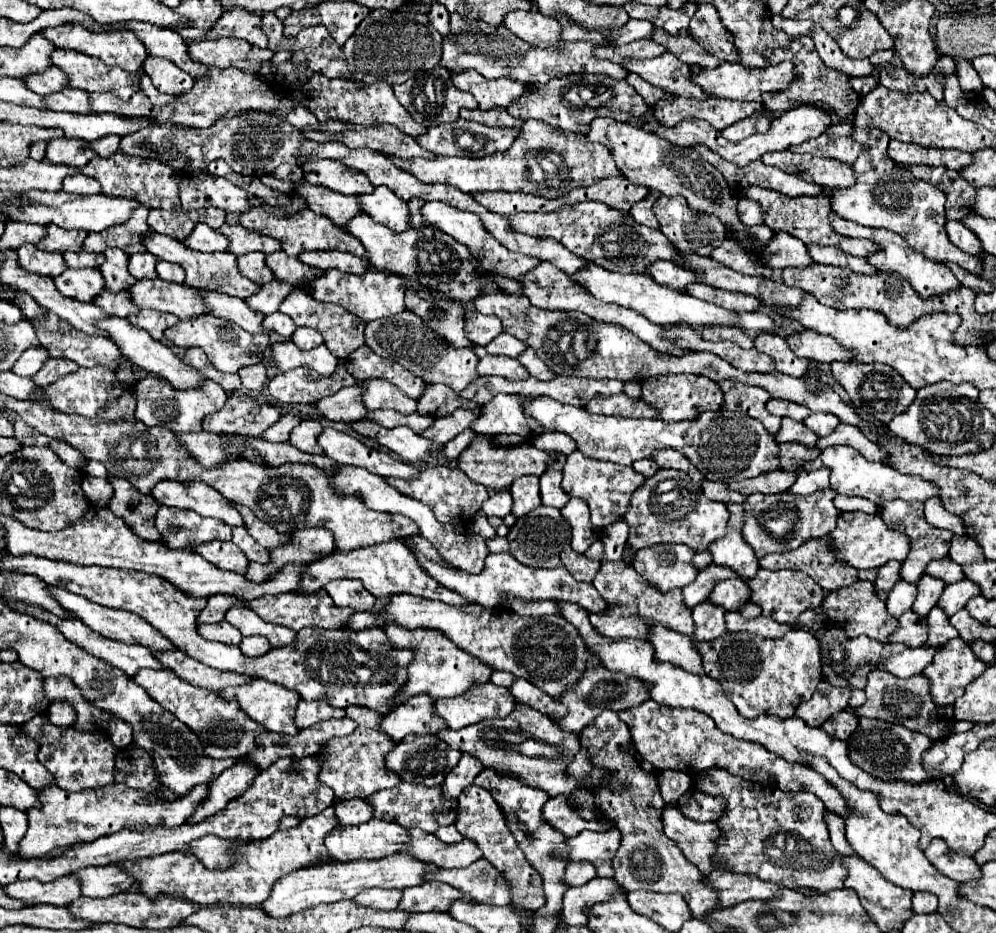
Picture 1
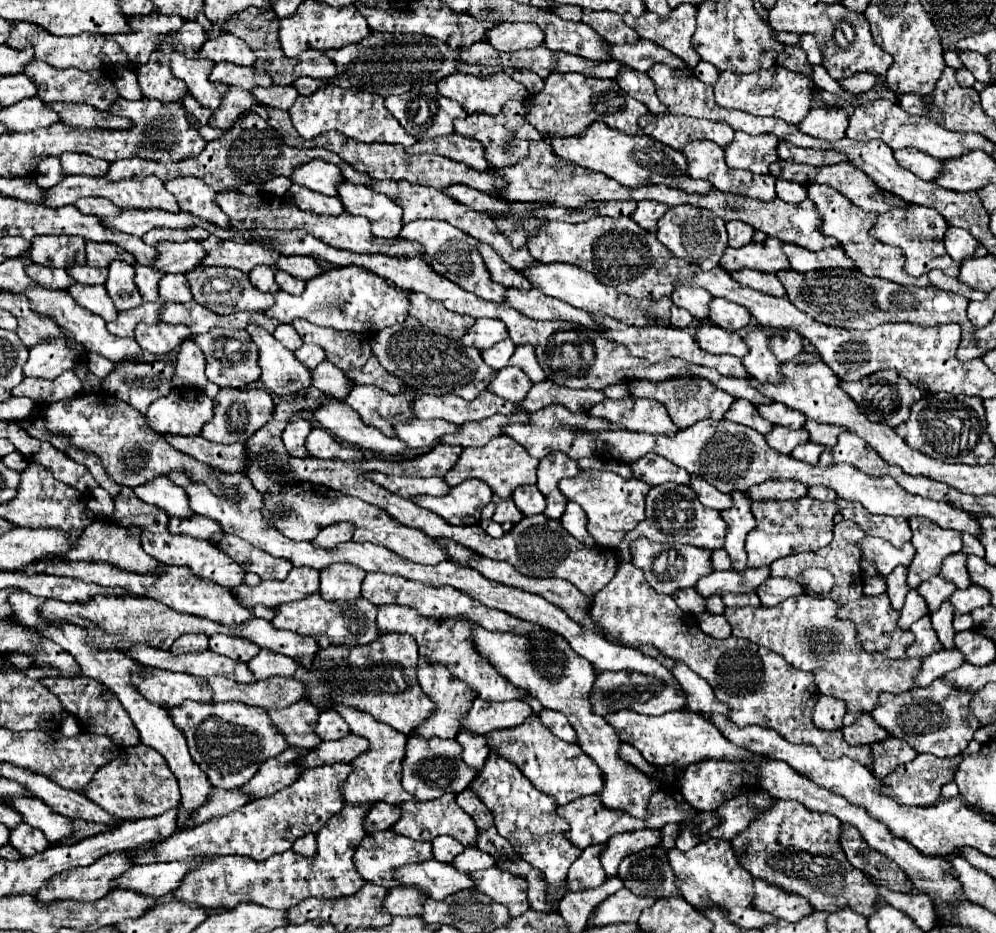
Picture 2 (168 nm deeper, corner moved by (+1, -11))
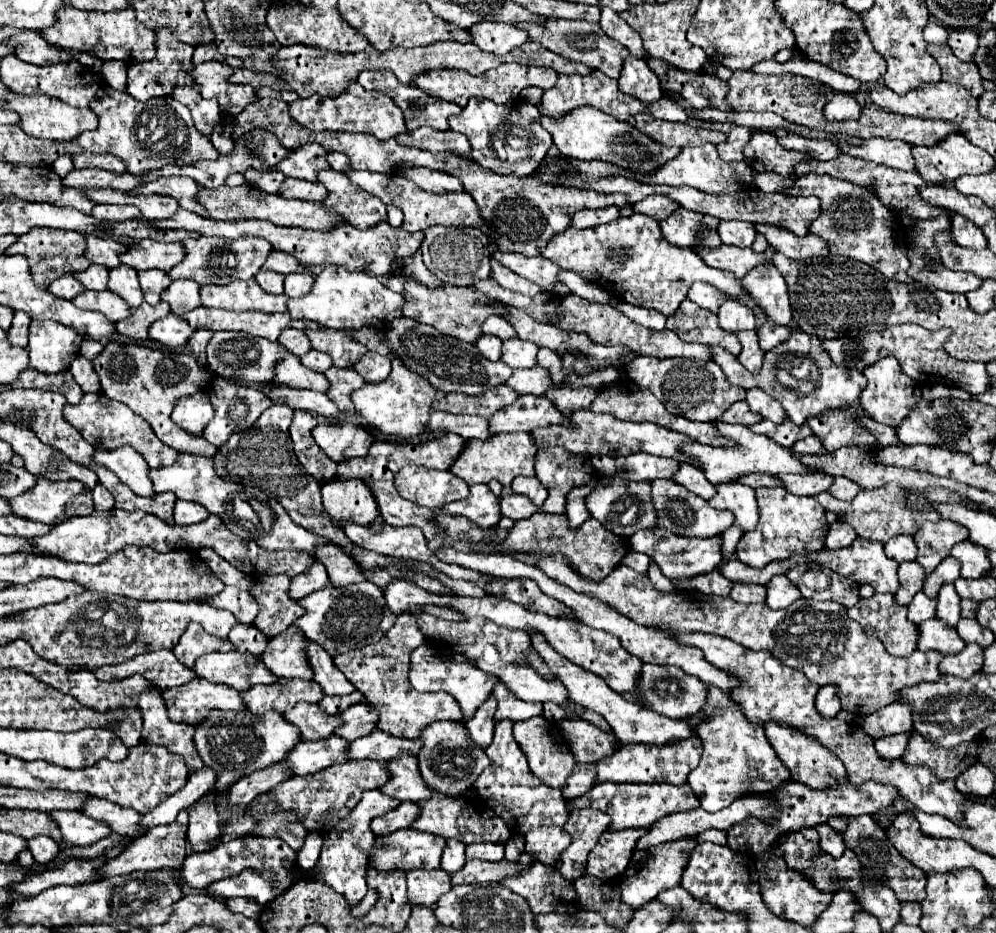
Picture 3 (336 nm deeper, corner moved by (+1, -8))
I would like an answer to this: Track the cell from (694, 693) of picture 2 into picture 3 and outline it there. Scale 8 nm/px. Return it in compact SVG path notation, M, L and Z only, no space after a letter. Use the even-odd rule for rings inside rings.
M706 685L706 703L700 713L704 713L706 719L694 725L694 731L702 741L704 753L698 767L688 775L688 785L700 799L702 809L720 811L738 797L774 789L780 781L790 779L790 771L780 763L770 741L766 739L764 727L750 725L728 693L716 685Z

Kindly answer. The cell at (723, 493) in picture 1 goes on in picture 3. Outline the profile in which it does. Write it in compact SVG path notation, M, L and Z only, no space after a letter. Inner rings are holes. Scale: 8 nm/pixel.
M680 463L680 469L672 479L706 501L710 501L716 495L716 487L704 477L704 473L698 467L694 467L690 463Z

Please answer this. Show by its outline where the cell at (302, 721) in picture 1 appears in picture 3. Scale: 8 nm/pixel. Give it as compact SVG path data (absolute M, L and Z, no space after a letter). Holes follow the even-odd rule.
M366 701L348 707L344 713L340 713L340 717L342 725L334 729L334 735L346 741L354 741L356 737L366 735L376 727L376 709Z

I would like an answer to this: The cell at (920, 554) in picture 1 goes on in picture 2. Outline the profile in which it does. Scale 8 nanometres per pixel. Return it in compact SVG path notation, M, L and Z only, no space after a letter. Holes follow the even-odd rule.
M910 518L914 532L912 544L916 556L908 566L908 586L918 588L924 580L938 574L944 558L962 550L962 534L956 530L942 530L926 518Z

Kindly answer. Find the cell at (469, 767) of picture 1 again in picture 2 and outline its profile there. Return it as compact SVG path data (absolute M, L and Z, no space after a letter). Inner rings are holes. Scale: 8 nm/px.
M460 732L456 736L456 740L464 748L464 752L462 752L464 762L474 770L482 770L482 764L486 762L486 758L490 754L490 748L486 748L486 738L474 736L474 732Z

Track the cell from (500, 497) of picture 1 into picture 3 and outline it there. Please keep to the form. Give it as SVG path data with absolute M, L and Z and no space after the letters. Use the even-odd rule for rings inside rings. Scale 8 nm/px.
M506 495L500 499L500 511L504 517L510 517L514 521L518 519L526 519L532 517L534 513L538 513L540 509L536 505L532 505L526 497L522 495Z

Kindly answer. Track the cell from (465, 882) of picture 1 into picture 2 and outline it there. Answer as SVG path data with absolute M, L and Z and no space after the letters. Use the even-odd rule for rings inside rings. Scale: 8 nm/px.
M500 868L478 870L472 874L474 886L488 894L494 902L504 904L510 910L510 916L522 916L530 908L526 900L526 882L522 876L514 876L510 872L502 872Z

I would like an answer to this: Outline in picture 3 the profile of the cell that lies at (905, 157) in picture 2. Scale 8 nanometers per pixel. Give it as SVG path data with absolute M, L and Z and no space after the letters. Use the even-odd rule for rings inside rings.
M868 139L862 147L852 147L846 143L838 143L842 153L850 153L854 157L874 161L878 165L886 165L900 171L916 171L916 163L912 157L912 145L898 139Z

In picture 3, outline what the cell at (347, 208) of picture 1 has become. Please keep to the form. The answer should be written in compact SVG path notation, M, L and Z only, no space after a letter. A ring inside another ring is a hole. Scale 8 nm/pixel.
M286 179L280 193L282 197L294 197L302 201L324 201L328 197L328 191L322 183L310 185L308 181L298 181L298 179Z

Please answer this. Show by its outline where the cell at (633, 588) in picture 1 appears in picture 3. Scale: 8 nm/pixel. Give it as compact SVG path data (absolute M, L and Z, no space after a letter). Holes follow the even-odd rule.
M662 629L668 633L676 643L680 645L692 645L704 651L704 657L708 663L714 667L726 671L728 675L740 679L740 685L730 691L730 697L742 707L744 717L750 723L756 725L766 725L766 723L784 723L792 729L802 731L804 735L816 739L820 745L824 745L828 751L832 751L846 767L848 781L860 785L862 781L878 781L878 783L890 783L898 787L900 797L908 799L914 807L918 807L924 813L936 813L954 821L962 821L962 813L958 813L958 805L964 801L964 795L956 791L954 781L936 781L934 775L930 775L930 769L926 767L910 767L904 765L900 759L898 761L882 761L874 749L872 737L866 737L862 729L854 729L840 721L840 719L824 719L816 707L814 707L814 697L818 693L818 685L810 683L802 671L788 669L784 673L784 665L766 649L762 651L752 651L746 649L726 637L720 635L710 635L710 633L674 633L670 629ZM850 729L852 729L852 739L850 739Z

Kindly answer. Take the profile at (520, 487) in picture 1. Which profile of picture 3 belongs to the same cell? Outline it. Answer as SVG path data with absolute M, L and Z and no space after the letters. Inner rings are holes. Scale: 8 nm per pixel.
M516 477L512 481L512 491L518 495L526 495L536 507L542 507L542 503L548 497L548 491L536 477Z

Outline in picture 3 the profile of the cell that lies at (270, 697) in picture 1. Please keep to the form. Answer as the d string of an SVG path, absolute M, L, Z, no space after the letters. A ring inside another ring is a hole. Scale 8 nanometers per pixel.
M298 703L284 715L288 723L298 727L302 741L318 741L330 737L338 727L338 715L326 715L314 703Z

